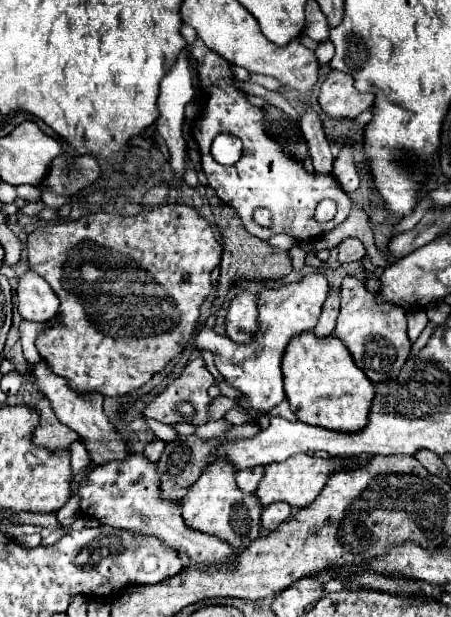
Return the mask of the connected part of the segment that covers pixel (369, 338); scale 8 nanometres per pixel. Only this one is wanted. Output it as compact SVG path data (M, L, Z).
M346 277L340 287L342 309L338 315L338 325L334 335L346 345L354 363L370 377L374 383L382 379L396 379L398 371L410 355L410 339L406 335L406 311L390 303L374 303L374 293L364 289L364 283Z

